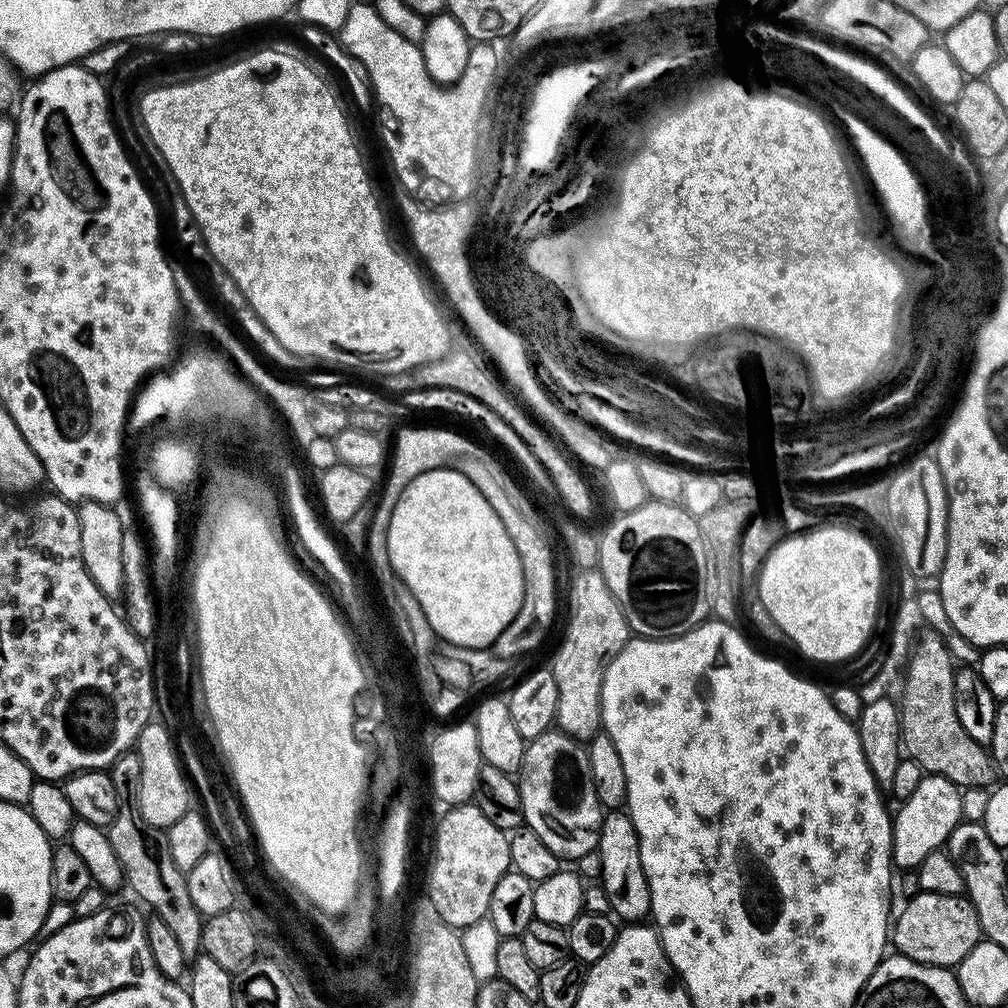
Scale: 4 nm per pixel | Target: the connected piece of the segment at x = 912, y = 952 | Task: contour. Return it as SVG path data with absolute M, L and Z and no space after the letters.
M917 891L915 895L916 897L901 910L900 917L897 920L895 917L894 923L891 925L890 940L894 948L896 944L895 951L920 964L929 964L935 968L955 969L982 940L978 914L974 910L972 901L960 894L947 896L941 892Z

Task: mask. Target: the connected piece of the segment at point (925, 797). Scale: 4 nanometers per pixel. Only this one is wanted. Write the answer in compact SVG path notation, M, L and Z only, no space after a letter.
M925 775L918 782L918 790L910 794L910 798L899 805L900 809L895 809L894 823L892 826L892 858L897 869L912 868L919 869L922 861L932 852L943 849L948 842L948 836L956 829L956 825L961 823L964 812L964 800L961 789L951 784L946 778Z

